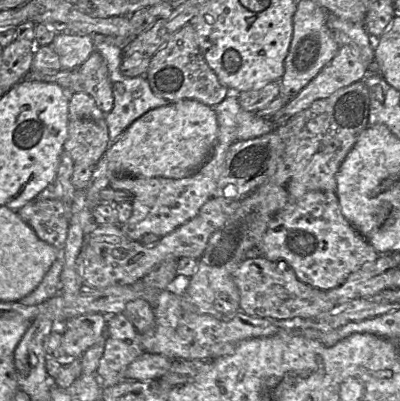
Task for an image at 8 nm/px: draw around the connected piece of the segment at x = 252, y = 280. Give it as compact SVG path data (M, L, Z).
M254 253L244 260L233 273L234 281L240 293L240 311L250 316L272 320L290 320L293 318L314 319L335 307L327 292L311 287L298 279L294 270L285 262L270 261L264 256Z

